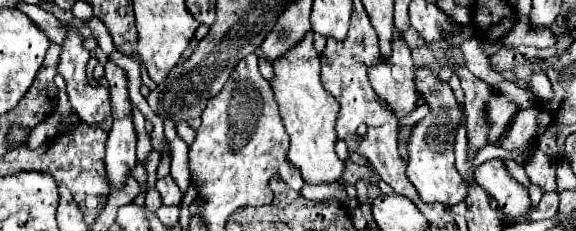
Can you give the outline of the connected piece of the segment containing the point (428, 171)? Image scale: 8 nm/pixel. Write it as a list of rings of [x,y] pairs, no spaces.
[[[416,69],[416,87],[420,95],[426,97],[426,103],[432,107],[432,113],[426,115],[412,131],[408,151],[408,177],[424,203],[442,203],[446,209],[462,203],[468,195],[466,183],[454,167],[454,135],[460,123],[460,107],[454,99],[454,93],[448,83],[438,81],[428,69]]]

